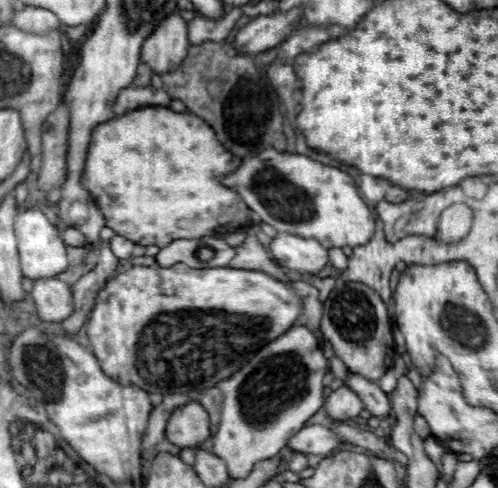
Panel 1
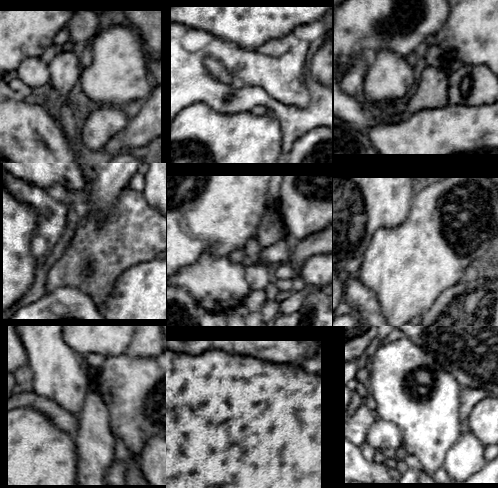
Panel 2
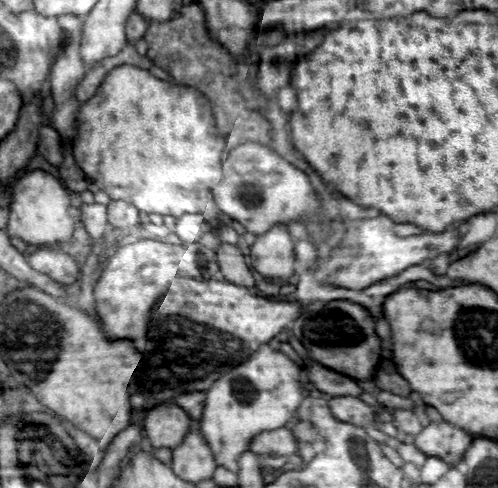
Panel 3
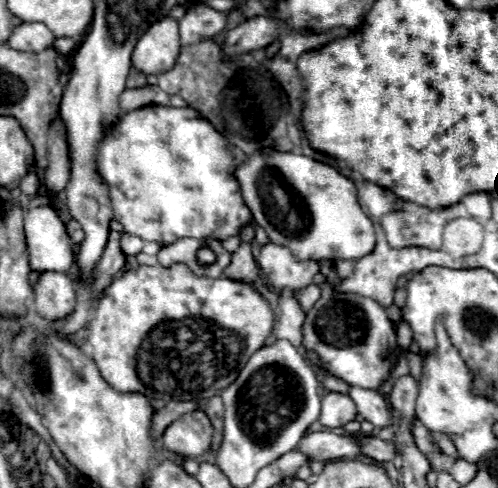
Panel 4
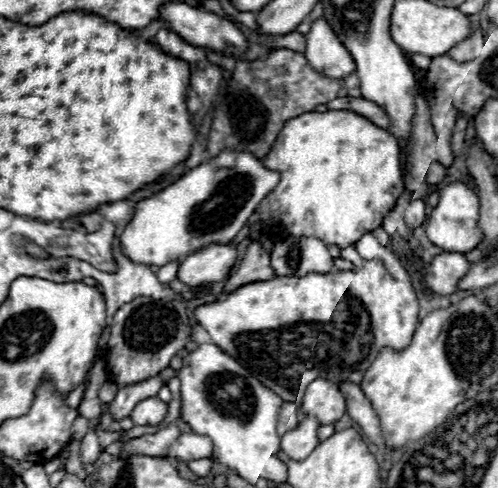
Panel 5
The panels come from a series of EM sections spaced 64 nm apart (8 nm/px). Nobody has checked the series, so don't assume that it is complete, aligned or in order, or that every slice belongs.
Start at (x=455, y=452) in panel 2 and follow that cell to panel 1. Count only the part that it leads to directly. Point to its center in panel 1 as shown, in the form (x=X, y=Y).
(x=213, y=470)

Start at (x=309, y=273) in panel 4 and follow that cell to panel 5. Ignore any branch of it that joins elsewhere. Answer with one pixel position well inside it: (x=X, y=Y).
(x=209, y=264)

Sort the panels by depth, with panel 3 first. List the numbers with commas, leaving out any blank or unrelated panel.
3, 2, 5, 1, 4

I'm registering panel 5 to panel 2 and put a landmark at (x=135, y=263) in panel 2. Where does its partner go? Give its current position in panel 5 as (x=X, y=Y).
(x=298, y=116)

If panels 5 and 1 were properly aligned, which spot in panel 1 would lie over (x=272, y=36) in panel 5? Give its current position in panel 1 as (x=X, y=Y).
(x=218, y=28)

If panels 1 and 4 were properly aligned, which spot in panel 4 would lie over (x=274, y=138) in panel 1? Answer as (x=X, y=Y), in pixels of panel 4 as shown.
(x=275, y=132)

